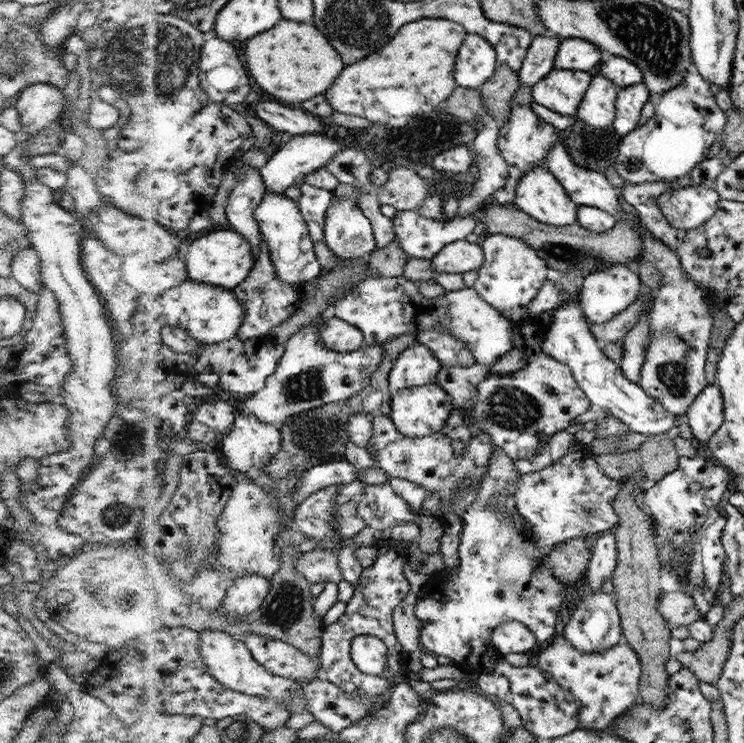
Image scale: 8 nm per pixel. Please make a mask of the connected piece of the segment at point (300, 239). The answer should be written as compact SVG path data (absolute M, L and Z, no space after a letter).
M267 191L262 204L258 206L257 219L258 222L261 223L263 239L269 242L274 263L276 263L278 273L284 281L289 282L289 284L302 284L314 281L322 276L324 272L322 264L318 262L318 254L316 254L316 250L314 250L314 239L311 234L309 222L302 212L299 201L296 201L296 199L292 197L288 197L286 193Z

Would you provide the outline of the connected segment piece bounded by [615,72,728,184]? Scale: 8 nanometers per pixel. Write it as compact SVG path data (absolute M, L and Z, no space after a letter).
M688 72L688 75L686 75L686 80L682 81L682 84L678 84L673 89L670 89L670 91L666 91L666 93L662 94L662 99L658 102L658 104L656 104L655 112L652 115L653 117L650 117L645 124L642 126L637 126L632 133L624 135L618 146L618 156L616 159L615 169L618 171L621 178L624 181L626 180L628 183L642 184L656 181L676 181L680 177L687 176L690 172L693 172L694 168L697 168L698 164L701 164L702 161L706 160L712 144L722 137L728 117L725 114L725 111L718 107L714 95L710 91L710 83L707 80L704 80L704 77L700 73L693 74L692 72Z

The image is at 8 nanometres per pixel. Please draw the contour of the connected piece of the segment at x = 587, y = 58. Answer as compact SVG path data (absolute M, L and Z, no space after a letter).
M582 38L561 40L556 52L554 70L582 70L594 72L606 58L600 47Z

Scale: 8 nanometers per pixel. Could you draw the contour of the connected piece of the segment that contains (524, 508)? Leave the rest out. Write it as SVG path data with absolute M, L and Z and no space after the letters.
M576 441L566 456L535 473L521 475L518 480L514 492L517 512L532 523L534 543L539 547L561 545L576 537L614 530L620 522L612 502L621 490L621 481L604 474L588 445Z

